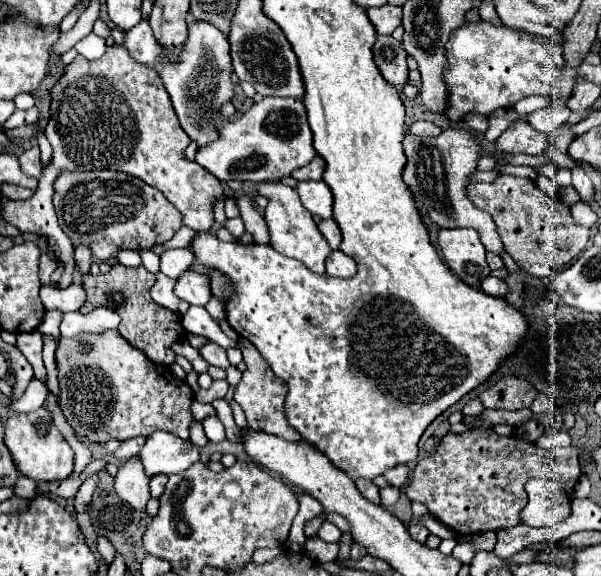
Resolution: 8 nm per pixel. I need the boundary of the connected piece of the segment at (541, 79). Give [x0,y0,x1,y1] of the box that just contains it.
[444,21,564,123]

